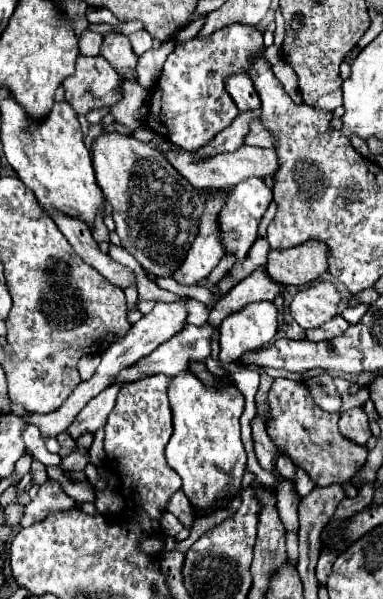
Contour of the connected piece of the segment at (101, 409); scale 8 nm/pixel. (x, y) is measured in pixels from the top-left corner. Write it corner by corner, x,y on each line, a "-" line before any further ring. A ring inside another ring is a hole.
114,382
112,386
108,386
102,394
98,394
96,398
92,398
86,408
82,410
82,414
78,414
78,422
68,430
68,434
72,438
84,434
84,432
96,432
98,428
102,428
106,424
106,418
110,414
110,410
116,404
116,396
118,392
126,386
126,382

